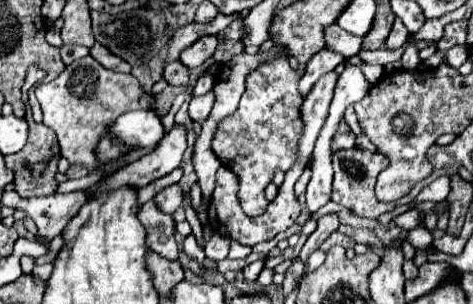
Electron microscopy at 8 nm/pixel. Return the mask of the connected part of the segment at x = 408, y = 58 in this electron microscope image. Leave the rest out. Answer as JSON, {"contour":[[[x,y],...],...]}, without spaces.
{"contour":[[[409,38],[409,46],[407,46],[407,50],[405,50],[405,54],[403,54],[403,58],[401,58],[401,62],[403,62],[403,68],[405,70],[411,70],[411,68],[417,68],[419,66],[419,58],[417,58],[417,46],[415,46],[415,40],[413,38]]]}

